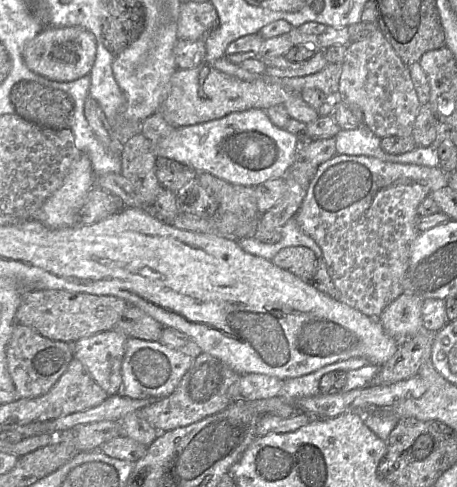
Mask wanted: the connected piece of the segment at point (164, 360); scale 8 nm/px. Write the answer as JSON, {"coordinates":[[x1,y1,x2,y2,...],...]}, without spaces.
{"coordinates":[[135,337,127,339,121,365,121,394,133,398,164,398,178,386,193,362,192,357,175,350,160,340,148,341]]}

